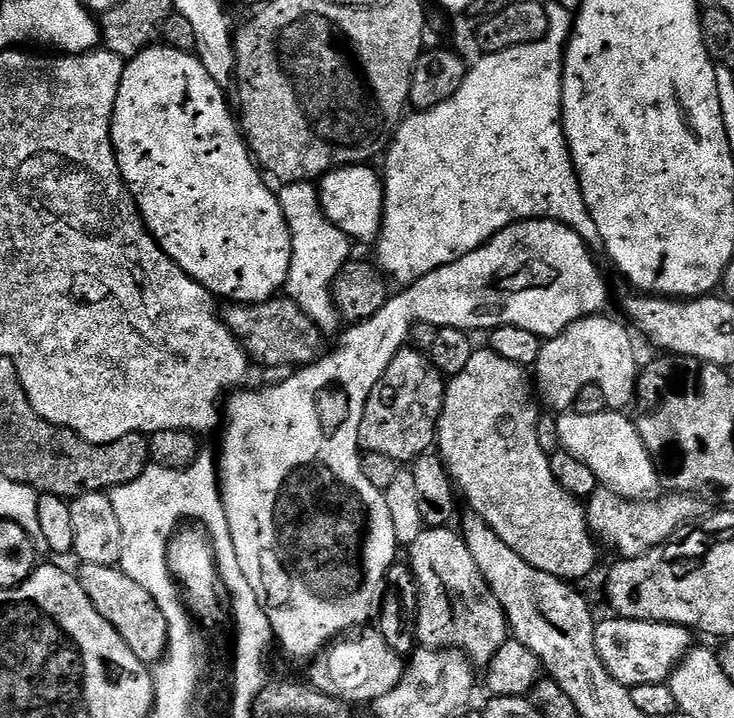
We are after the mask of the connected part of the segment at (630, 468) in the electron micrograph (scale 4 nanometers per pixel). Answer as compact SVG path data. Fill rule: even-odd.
M569 410L557 415L558 438L563 451L582 458L590 470L594 470L597 481L603 487L614 490L627 500L647 500L657 495L656 487L661 487L662 477L658 465L646 450L638 434L635 423L628 420L623 411L576 412Z

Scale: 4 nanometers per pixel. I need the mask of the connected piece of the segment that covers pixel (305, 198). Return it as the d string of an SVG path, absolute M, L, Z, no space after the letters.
M315 183L286 184L279 189L278 195L292 239L292 265L286 285L287 299L295 302L320 327L321 332L331 334L342 324L340 311L333 300L332 286L344 264L353 255L353 241L334 222L330 222L330 218L326 218Z

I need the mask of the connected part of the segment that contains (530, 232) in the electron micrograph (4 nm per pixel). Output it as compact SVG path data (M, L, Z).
M524 220L520 224L511 224L502 230L492 240L488 241L478 250L458 258L458 262L450 262L422 278L418 278L407 285L400 293L393 295L373 317L360 323L353 323L343 329L341 348L332 353L321 355L315 364L305 364L303 368L293 371L281 384L272 384L269 388L260 388L257 392L244 392L236 390L227 397L226 411L223 413L222 433L224 441L218 451L218 475L220 477L220 496L224 500L226 522L230 522L230 538L234 538L234 550L238 553L238 562L246 574L246 582L254 589L254 595L262 610L266 610L266 618L270 618L273 637L284 647L288 656L296 660L311 661L320 655L337 638L359 630L369 623L379 613L380 603L384 600L384 589L388 579L388 571L392 564L397 563L398 545L394 538L394 521L390 519L390 509L386 506L386 498L362 474L360 457L360 443L358 442L358 426L362 422L362 414L366 402L370 398L370 390L378 386L378 378L386 374L386 366L394 362L394 354L398 354L409 343L408 335L415 324L432 324L437 328L484 328L491 330L498 326L522 326L522 330L530 330L541 338L551 338L562 334L566 326L578 322L587 316L594 316L605 311L604 303L608 300L608 284L600 273L598 265L592 261L593 249L574 230L556 220Z

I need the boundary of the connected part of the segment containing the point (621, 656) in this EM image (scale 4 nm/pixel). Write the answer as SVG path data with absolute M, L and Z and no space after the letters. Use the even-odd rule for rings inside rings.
M601 619L596 626L598 658L602 658L608 673L629 690L646 682L665 683L694 647L693 633L677 624L611 619Z

